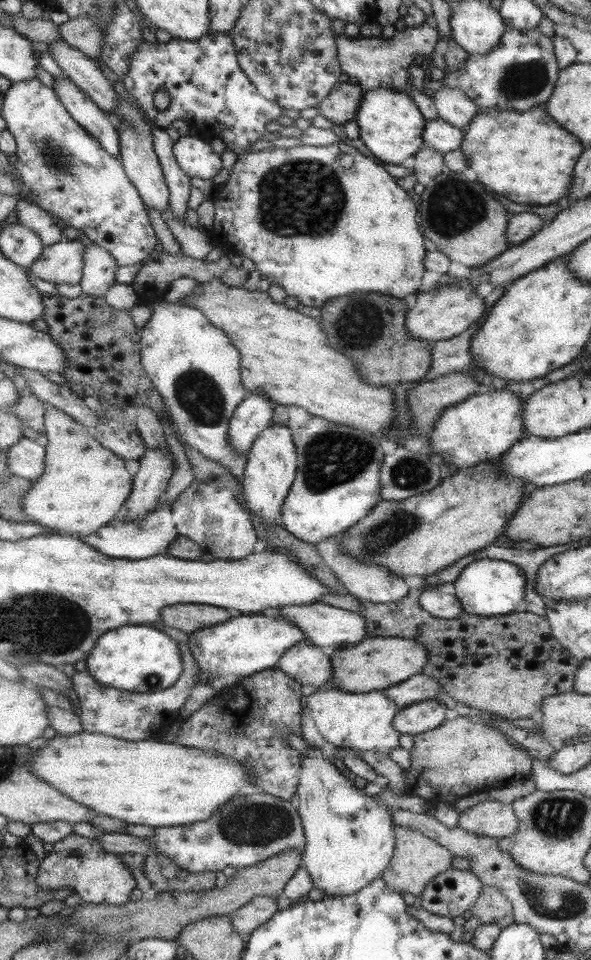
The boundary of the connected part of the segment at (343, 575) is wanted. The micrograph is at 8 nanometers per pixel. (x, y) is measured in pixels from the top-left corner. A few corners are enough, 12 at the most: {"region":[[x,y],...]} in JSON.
{"region":[[333,535],[312,545],[347,593],[375,604],[407,596],[401,575],[363,563]]}

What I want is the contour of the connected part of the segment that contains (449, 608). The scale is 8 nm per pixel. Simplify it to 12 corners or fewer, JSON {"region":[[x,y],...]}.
{"region":[[426,585],[417,603],[432,617],[451,619],[463,613],[455,594]]}

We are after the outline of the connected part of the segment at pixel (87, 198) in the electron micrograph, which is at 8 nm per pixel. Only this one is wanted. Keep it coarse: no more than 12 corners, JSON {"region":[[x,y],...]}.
{"region":[[39,79],[2,113],[37,205],[119,266],[157,238],[122,159]]}

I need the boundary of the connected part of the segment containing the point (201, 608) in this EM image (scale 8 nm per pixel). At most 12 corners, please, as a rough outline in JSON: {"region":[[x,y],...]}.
{"region":[[171,604],[159,612],[164,626],[186,634],[224,623],[224,608]]}

